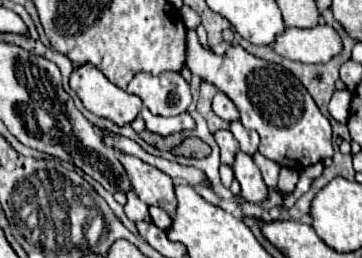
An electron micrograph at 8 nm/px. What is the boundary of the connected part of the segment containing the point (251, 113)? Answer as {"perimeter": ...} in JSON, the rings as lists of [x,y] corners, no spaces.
{"perimeter":[[[187,32],[187,68],[193,76],[215,84],[235,102],[241,124],[261,136],[259,152],[263,156],[291,170],[303,170],[333,156],[329,120],[319,112],[311,94],[283,66],[255,58],[241,46],[231,46],[223,56],[217,56],[199,44],[195,32]]]}

